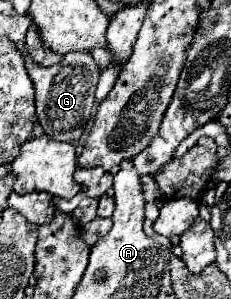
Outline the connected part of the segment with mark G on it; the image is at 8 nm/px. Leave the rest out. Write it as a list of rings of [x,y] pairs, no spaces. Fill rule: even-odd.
[[[72,51],[66,53],[62,61],[52,67],[42,67],[36,65],[32,59],[26,59],[26,67],[36,87],[36,115],[44,133],[48,137],[54,137],[56,141],[66,141],[66,143],[80,141],[92,117],[94,91],[100,77],[100,69],[94,63],[92,55]]]

